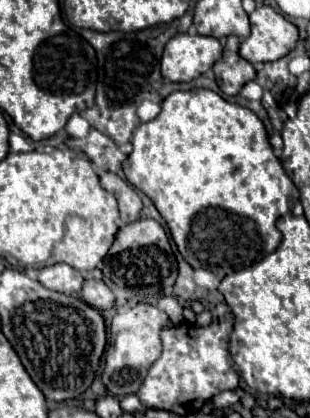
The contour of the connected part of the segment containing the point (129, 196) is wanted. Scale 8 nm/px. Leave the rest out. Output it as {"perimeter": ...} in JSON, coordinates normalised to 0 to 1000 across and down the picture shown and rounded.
{"perimeter":[[[355,409],[323,419],[323,438],[342,457],[355,457],[374,471],[381,500],[387,500],[387,524],[400,533],[426,533],[426,529],[452,524],[458,481],[413,438],[400,438],[374,414],[355,414]]]}

